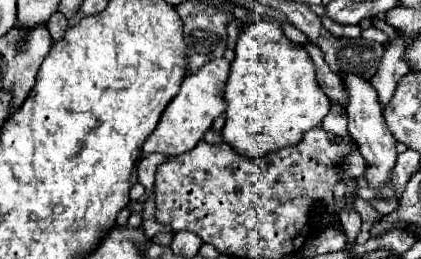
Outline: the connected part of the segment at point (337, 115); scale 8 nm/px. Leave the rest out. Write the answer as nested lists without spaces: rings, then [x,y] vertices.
[[[332,104],[332,110],[328,112],[328,116],[322,122],[322,128],[336,136],[348,136],[346,134],[346,114],[340,104]]]

